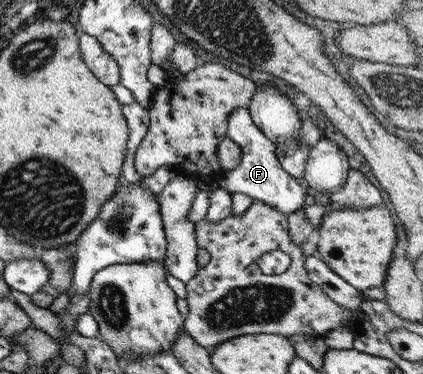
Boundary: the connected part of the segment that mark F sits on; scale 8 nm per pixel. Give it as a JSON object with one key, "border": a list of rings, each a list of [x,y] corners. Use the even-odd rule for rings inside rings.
{"border":[[[237,107],[227,115],[226,137],[240,148],[241,158],[235,169],[222,172],[217,176],[216,181],[219,187],[232,194],[246,194],[253,201],[268,204],[283,214],[305,207],[303,189],[292,176],[281,170],[274,144],[253,124],[248,109]]]}

